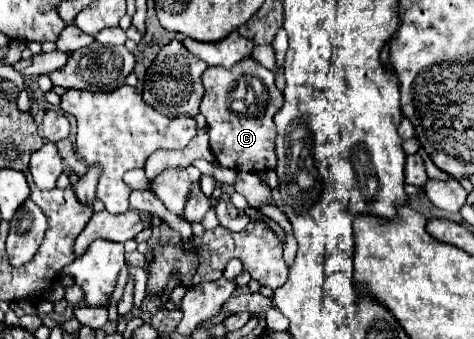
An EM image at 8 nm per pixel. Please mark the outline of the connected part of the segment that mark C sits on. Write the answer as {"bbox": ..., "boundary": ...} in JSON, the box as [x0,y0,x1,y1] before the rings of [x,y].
{"bbox":[200,58,282,172],"boundary":[[[244,58],[232,68],[206,68],[202,74],[206,88],[200,114],[210,126],[210,150],[220,166],[244,172],[266,172],[276,168],[276,128],[274,114],[282,106],[282,92],[274,84],[274,74],[254,58]]]}

